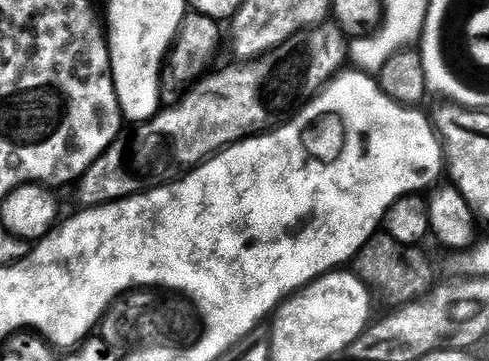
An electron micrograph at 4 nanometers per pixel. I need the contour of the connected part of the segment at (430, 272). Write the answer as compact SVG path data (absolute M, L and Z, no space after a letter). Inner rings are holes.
M376 232L355 255L353 259L354 273L358 274L359 279L378 297L380 294L387 302L410 304L420 301L431 293L436 278L435 270L431 267L426 252L419 249L423 248L418 245L403 244L401 240L395 240L386 232Z

